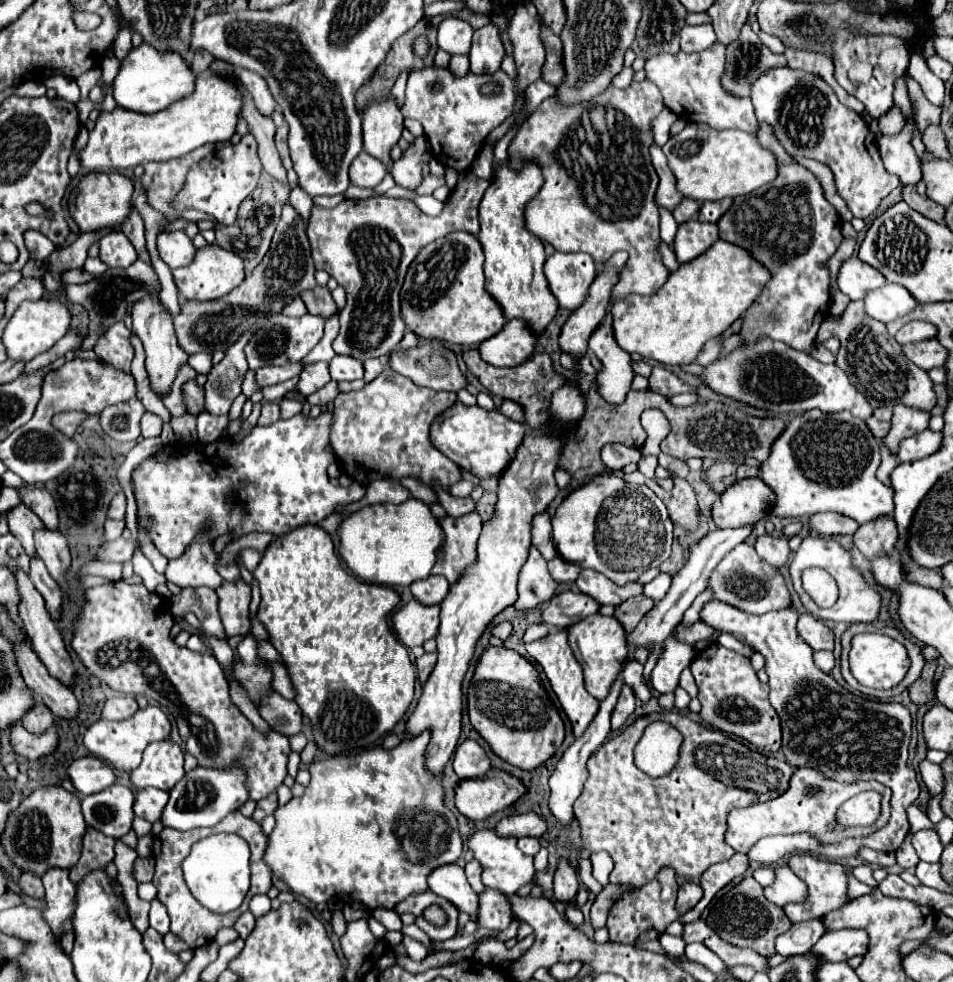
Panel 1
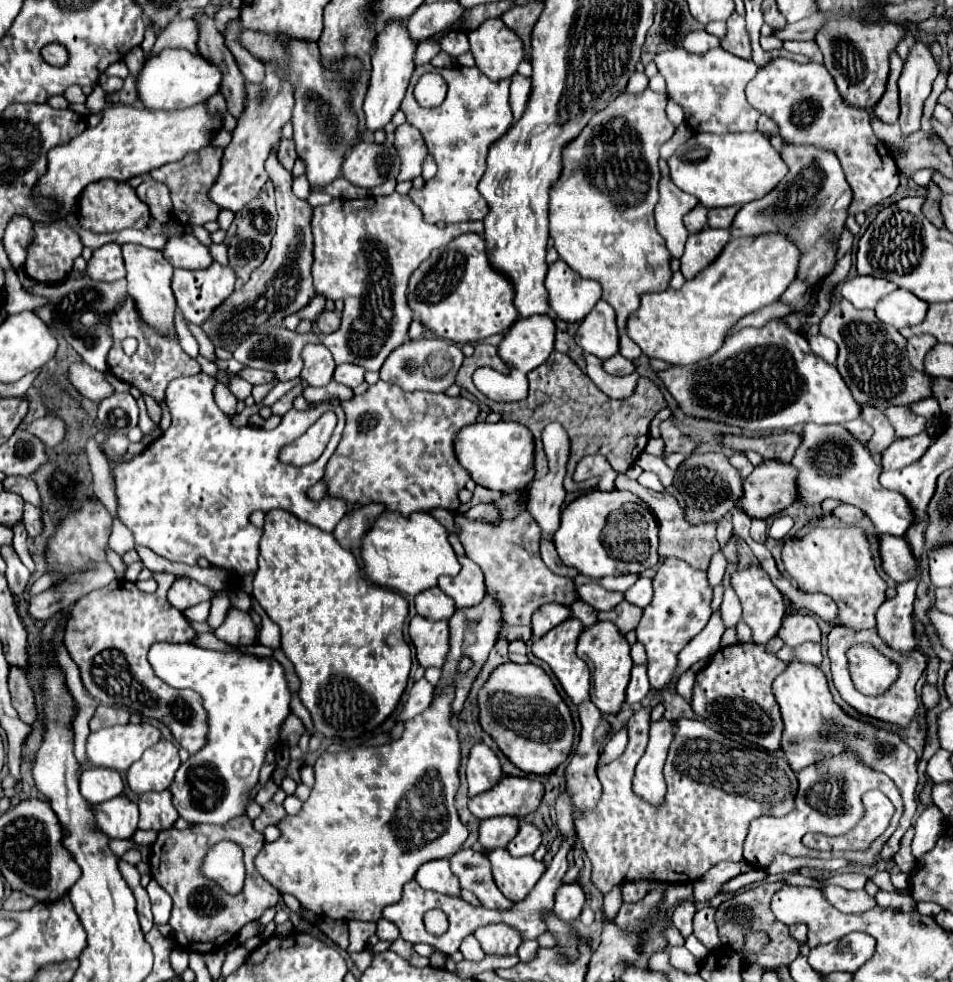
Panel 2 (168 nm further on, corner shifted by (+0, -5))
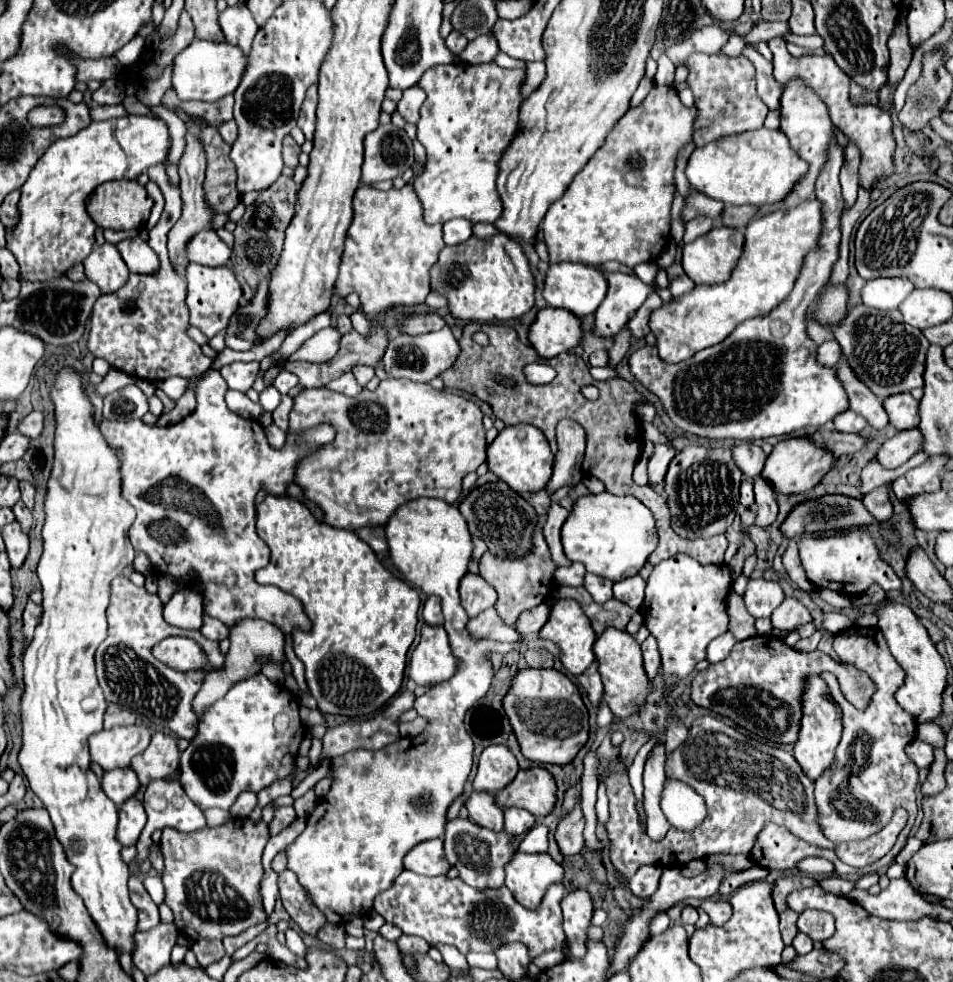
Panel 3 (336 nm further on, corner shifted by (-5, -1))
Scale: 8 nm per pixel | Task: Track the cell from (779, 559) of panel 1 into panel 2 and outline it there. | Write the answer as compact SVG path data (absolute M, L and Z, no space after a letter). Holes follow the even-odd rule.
M753 519L751 521L751 537L757 543L765 543L765 539L767 539L767 525L765 525L765 521L761 521L761 519Z

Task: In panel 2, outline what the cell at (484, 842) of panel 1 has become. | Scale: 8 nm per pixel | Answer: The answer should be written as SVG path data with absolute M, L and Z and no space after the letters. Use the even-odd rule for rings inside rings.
M497 847L489 853L493 879L497 889L511 901L523 901L525 895L545 873L545 865L531 855L513 857L507 849Z

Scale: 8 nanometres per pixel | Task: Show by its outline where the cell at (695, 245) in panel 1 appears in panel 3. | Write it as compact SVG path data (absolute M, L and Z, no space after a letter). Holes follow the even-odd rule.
M714 227L710 233L702 235L700 239L684 245L684 255L682 255L682 265L686 275L696 283L696 285L716 285L724 283L730 279L732 269L736 267L740 255L744 249L744 233L738 229L730 227Z

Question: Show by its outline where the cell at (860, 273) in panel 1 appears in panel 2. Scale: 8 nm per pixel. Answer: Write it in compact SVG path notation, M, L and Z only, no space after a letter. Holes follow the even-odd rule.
M857 275L853 279L843 281L841 297L853 303L857 309L875 309L877 301L895 289L897 285L889 283L887 279Z

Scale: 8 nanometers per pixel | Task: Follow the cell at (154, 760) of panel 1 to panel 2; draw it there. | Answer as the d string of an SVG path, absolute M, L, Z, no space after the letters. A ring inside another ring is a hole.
M161 739L159 743L149 747L139 761L129 767L127 783L137 795L149 791L165 791L171 785L179 765L181 761L177 747Z

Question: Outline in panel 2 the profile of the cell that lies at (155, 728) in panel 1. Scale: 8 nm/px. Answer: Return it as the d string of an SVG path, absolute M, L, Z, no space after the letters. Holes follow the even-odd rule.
M127 723L103 727L91 733L87 739L87 757L97 767L115 769L119 773L127 771L147 747L161 739L159 727L143 723Z

